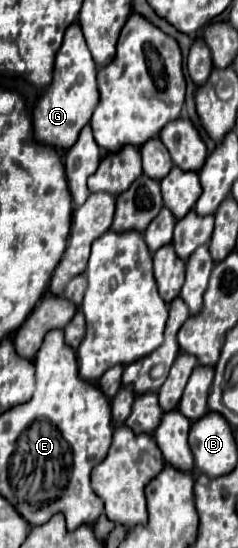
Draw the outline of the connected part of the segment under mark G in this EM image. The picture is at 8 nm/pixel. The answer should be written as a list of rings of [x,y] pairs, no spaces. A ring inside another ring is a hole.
[[[72,23],[64,33],[64,43],[56,55],[54,67],[54,81],[40,97],[38,105],[34,107],[34,139],[44,145],[52,145],[56,149],[70,149],[80,129],[90,121],[92,111],[98,103],[98,87],[96,87],[96,63],[86,47],[82,29],[78,23]]]

